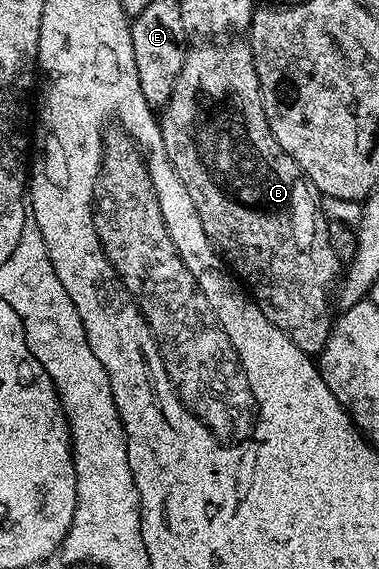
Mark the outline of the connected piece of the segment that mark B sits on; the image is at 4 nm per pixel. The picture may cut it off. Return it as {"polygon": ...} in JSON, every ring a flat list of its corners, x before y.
{"polygon":[[249,42,226,43,223,47,198,47,195,51,193,48,187,54,185,65,180,69,180,77,176,77,172,97,166,102,166,106,161,108,160,126,164,137,164,149,168,153,170,164,174,166,174,171,180,177,184,189,188,189,188,197,192,197,192,205,196,205,200,225,204,225,204,233,210,244,213,245,214,250,217,251,219,259,241,280,249,298,254,300,254,304,264,313,264,317,268,317,268,321,272,321,272,325,276,325,276,329,283,331,302,351,320,353,330,336,332,288,340,275,340,262,336,253,332,253,332,249,328,245,327,220,321,213,319,191,306,178,306,175,300,169,300,165,296,165,293,157,284,153,284,149,278,144,276,137,272,137,272,129,268,129,268,121,264,117,262,94,260,93,260,85,256,77,254,58,250,52]]}

